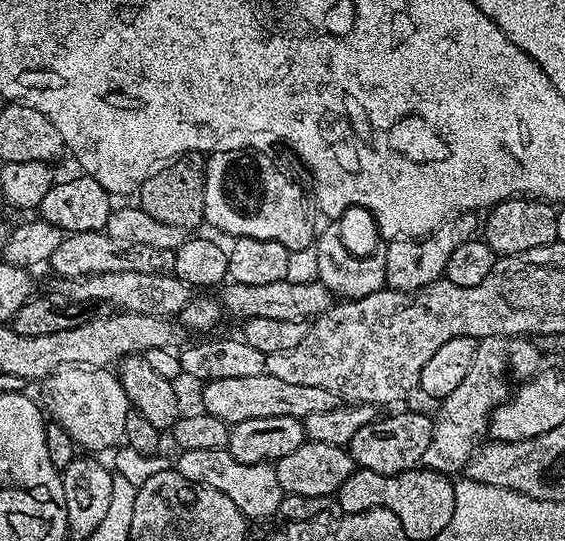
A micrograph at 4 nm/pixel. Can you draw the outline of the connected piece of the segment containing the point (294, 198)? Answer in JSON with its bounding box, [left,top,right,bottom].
[205,147,317,252]

